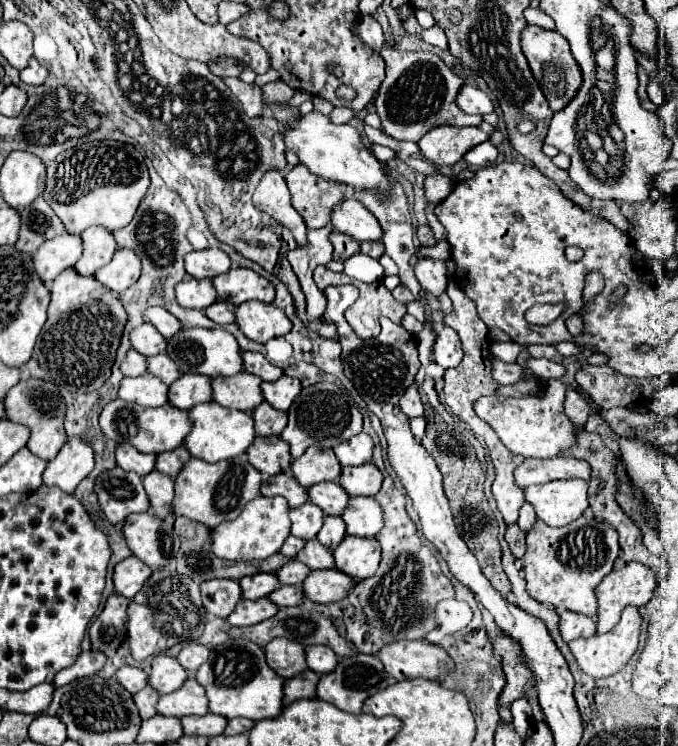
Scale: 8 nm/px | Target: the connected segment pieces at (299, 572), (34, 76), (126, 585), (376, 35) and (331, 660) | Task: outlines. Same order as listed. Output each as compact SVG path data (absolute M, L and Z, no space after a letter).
M291 560L283 568L279 568L279 572L275 572L281 584L291 584L291 586L299 586L307 574L309 574L309 568L299 560Z
M35 58L29 60L29 66L25 70L21 70L21 76L19 76L25 84L31 84L31 86L39 86L45 82L47 78L47 68L43 68Z
M129 556L113 568L115 592L123 594L125 598L133 598L143 588L149 576L151 576L151 568L147 568L147 564L141 564L139 558Z
M361 16L359 22L355 24L355 30L365 44L371 44L371 48L375 52L379 52L379 48L385 42L385 36L383 36L379 22L373 16Z
M311 646L305 648L307 650L307 668L317 672L317 674L325 674L331 672L337 664L337 656L331 648L327 646Z

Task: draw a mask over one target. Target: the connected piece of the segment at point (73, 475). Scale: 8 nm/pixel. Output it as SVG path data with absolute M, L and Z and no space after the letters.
M81 438L65 442L61 452L47 462L43 472L45 486L57 486L67 494L73 494L77 484L93 470L93 450Z

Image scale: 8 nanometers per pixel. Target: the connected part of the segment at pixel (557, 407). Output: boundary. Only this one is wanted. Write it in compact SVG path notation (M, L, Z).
M559 380L549 382L543 396L521 396L521 398L501 398L501 396L481 396L475 402L475 412L483 418L505 444L507 450L523 458L553 458L575 444L575 428L563 412L565 384Z

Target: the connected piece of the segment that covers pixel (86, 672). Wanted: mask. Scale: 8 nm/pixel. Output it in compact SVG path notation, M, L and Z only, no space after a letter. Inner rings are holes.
M97 650L81 652L73 666L69 666L63 672L53 676L53 684L55 684L55 688L61 688L61 686L65 686L65 684L69 684L77 678L93 676L103 668L103 664L105 664L105 654L103 652L97 652Z

